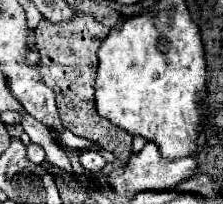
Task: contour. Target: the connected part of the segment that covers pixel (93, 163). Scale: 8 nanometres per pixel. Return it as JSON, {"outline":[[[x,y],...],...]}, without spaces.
{"outline":[[[85,150],[85,152],[81,154],[79,162],[81,162],[81,166],[83,166],[85,170],[89,170],[89,172],[99,172],[99,170],[107,164],[105,158],[103,158],[99,152],[93,152],[93,150]]]}

